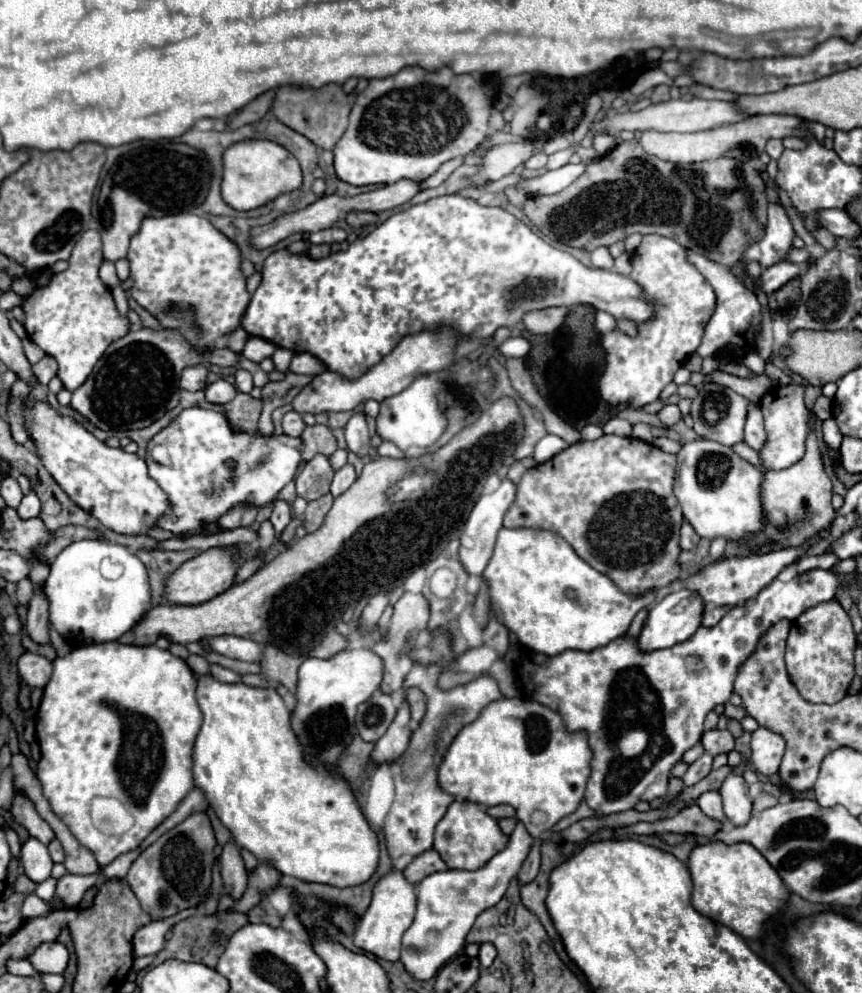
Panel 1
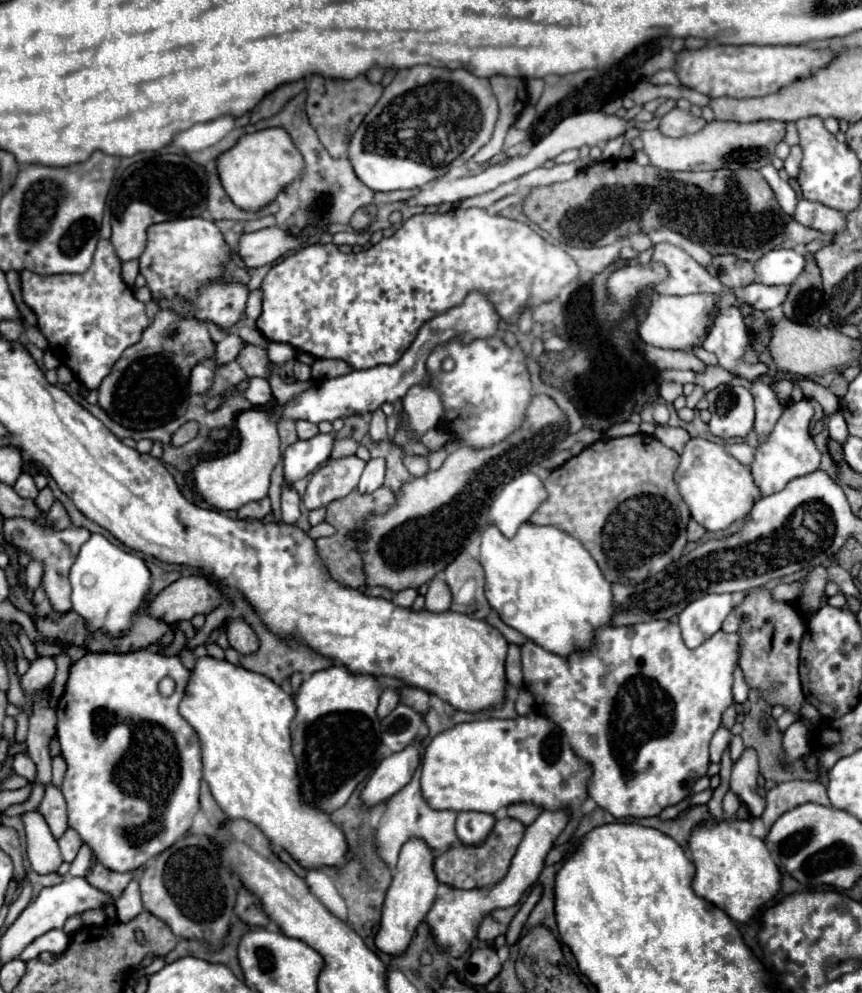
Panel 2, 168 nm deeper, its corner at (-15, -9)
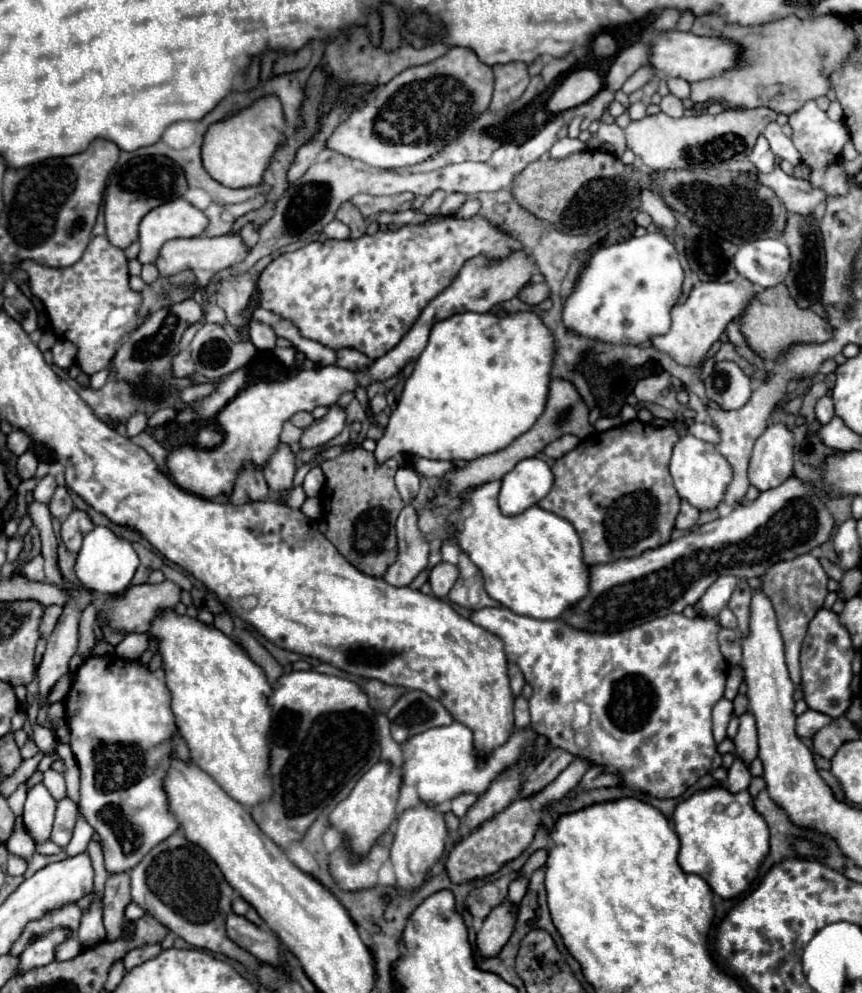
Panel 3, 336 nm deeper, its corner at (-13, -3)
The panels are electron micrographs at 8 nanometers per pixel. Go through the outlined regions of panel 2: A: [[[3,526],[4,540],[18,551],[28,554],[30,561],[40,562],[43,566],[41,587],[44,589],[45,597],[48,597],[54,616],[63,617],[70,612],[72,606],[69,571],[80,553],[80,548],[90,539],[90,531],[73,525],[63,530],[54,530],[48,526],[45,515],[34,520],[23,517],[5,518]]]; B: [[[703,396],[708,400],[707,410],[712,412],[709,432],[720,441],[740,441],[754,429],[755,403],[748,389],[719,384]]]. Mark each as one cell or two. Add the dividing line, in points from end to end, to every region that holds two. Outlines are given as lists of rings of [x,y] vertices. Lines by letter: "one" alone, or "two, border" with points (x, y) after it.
A: one
B: one

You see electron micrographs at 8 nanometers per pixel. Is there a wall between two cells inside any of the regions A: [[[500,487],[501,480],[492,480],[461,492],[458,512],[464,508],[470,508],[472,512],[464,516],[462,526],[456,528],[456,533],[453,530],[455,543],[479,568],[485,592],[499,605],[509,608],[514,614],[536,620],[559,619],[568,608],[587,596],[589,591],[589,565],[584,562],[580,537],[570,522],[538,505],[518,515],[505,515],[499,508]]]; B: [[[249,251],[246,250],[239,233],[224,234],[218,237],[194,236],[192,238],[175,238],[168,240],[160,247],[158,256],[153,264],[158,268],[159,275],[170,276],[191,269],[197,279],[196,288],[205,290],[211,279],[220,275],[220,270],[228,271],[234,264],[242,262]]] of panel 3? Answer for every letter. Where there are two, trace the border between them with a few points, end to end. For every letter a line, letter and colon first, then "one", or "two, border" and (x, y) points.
A: one
B: one

